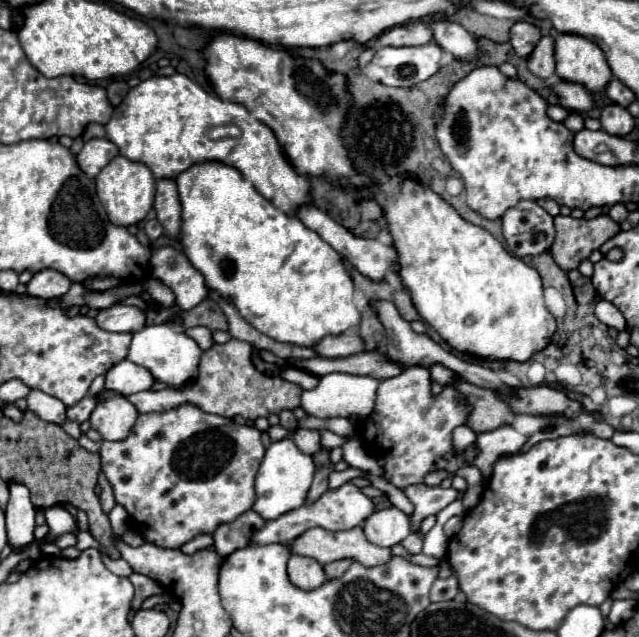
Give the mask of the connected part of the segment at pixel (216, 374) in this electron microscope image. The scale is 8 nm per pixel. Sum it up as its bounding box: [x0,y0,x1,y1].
[128,338,302,420]

